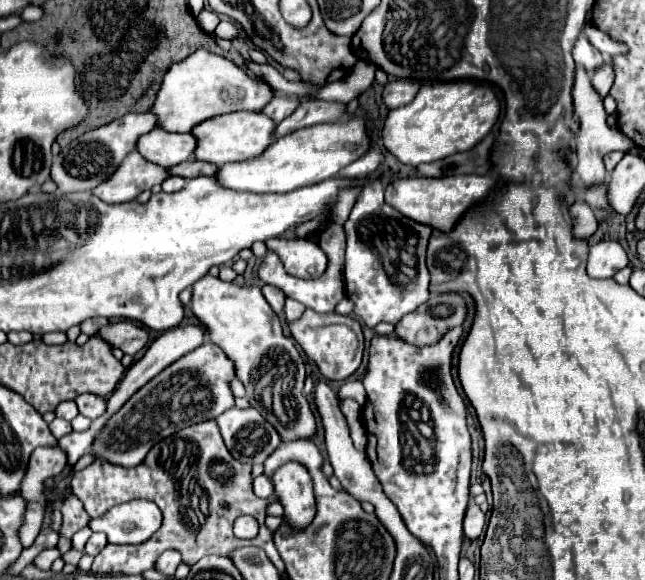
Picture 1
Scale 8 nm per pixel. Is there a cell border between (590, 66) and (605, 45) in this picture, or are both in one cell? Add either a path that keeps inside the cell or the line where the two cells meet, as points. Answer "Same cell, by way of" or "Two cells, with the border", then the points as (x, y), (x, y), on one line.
Two cells, with the border (582, 33), (587, 37), (587, 40), (602, 54), (602, 57), (605, 60)

